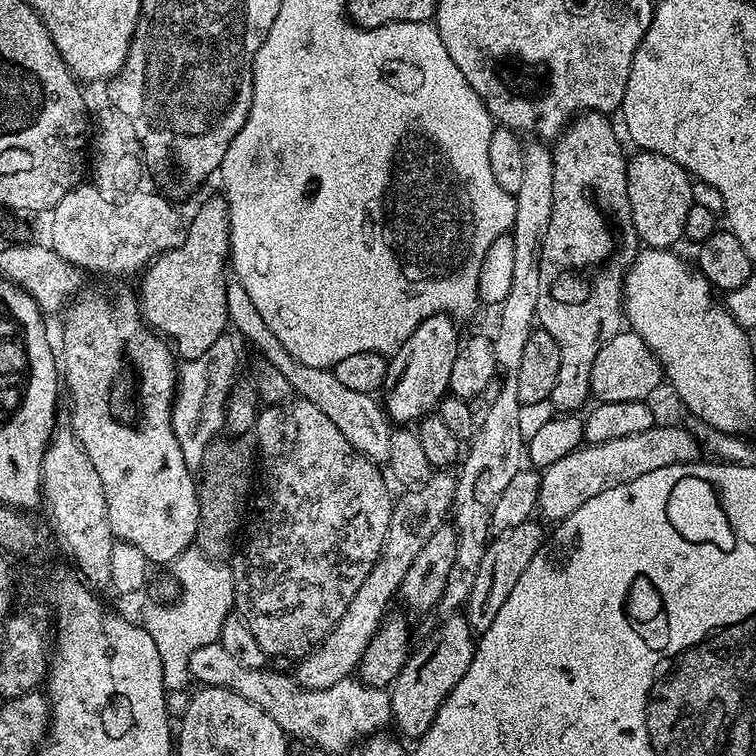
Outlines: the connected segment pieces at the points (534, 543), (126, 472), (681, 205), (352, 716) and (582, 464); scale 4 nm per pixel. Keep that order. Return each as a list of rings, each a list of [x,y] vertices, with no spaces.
[[[535,519],[527,520],[522,522],[522,526],[514,526],[508,532],[501,532],[495,538],[489,539],[486,554],[482,554],[482,566],[478,566],[478,574],[474,578],[474,590],[470,590],[466,605],[468,624],[473,633],[490,630],[494,618],[498,618],[498,610],[502,610],[506,603],[506,597],[514,591],[518,578],[522,578],[522,570],[530,566],[530,558],[534,558],[546,536],[546,532],[536,523]]]
[[[120,288],[116,293],[108,292],[105,296],[100,292],[86,292],[86,290],[81,291],[79,296],[67,305],[66,311],[63,313],[63,316],[65,315],[64,337],[60,340],[61,346],[64,347],[62,384],[66,389],[66,400],[68,396],[69,402],[72,403],[70,427],[78,443],[86,450],[90,462],[94,462],[94,470],[98,470],[98,478],[102,478],[102,490],[106,494],[106,514],[110,518],[110,530],[113,537],[116,540],[130,542],[130,546],[138,546],[138,550],[142,550],[142,554],[146,554],[146,558],[153,565],[165,564],[168,566],[182,553],[193,547],[198,530],[198,510],[200,509],[198,484],[194,479],[193,469],[188,468],[172,429],[172,404],[177,390],[178,360],[168,341],[144,323],[144,318],[140,315],[140,301],[133,289],[131,292],[128,288]]]
[[[638,150],[628,159],[627,194],[630,197],[631,227],[645,247],[671,249],[684,237],[692,198],[693,181],[685,169],[657,152]]]
[[[218,642],[194,650],[188,658],[186,672],[197,680],[197,685],[222,687],[241,695],[265,711],[289,737],[315,744],[330,754],[347,753],[357,742],[393,723],[391,695],[359,678],[334,682],[334,686],[326,686],[326,690],[301,688],[289,673],[287,676],[284,672],[268,672],[267,667],[244,666]]]
[[[654,426],[626,438],[611,439],[610,442],[585,443],[543,469],[539,511],[544,511],[545,518],[551,522],[559,522],[578,510],[582,502],[590,502],[594,494],[602,494],[602,490],[642,478],[642,474],[650,474],[650,470],[658,470],[662,466],[695,464],[701,459],[700,444],[686,429],[660,427]]]

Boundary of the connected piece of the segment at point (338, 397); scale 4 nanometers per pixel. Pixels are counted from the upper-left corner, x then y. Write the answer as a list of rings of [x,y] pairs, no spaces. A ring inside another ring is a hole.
[[[237,280],[231,281],[227,286],[227,312],[231,327],[236,328],[260,352],[258,354],[261,359],[277,367],[282,378],[290,382],[293,393],[299,399],[314,402],[314,406],[318,406],[318,410],[322,410],[322,414],[326,414],[326,418],[330,418],[330,422],[334,422],[334,426],[342,430],[346,442],[350,442],[350,446],[354,446],[363,456],[377,462],[387,461],[393,429],[381,401],[373,393],[350,390],[344,383],[338,382],[335,371],[298,362],[263,321],[250,294],[247,294],[246,288]]]

